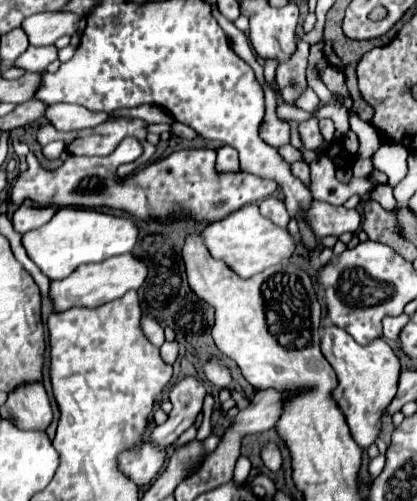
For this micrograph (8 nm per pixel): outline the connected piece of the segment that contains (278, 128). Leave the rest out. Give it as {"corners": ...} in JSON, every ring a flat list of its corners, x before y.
{"corners":[[264,81,264,95,266,95,266,117,260,123,260,137,272,147,280,147,290,141,290,127,284,119,276,115,278,91,270,87,266,81]]}

